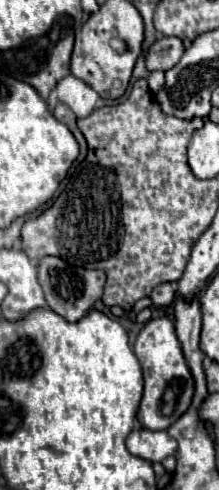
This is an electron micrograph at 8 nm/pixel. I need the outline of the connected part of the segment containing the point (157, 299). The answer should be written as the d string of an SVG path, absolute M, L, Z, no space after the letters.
M160 283L158 287L154 287L150 297L152 297L154 305L168 307L174 301L174 287L172 287L172 283Z

